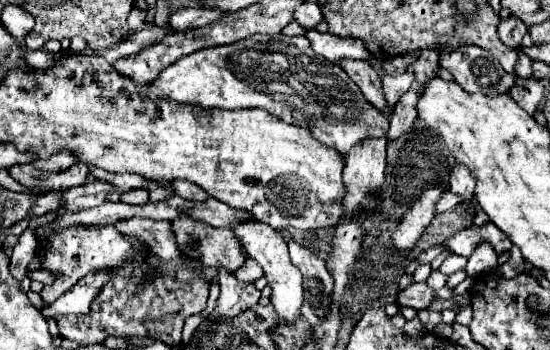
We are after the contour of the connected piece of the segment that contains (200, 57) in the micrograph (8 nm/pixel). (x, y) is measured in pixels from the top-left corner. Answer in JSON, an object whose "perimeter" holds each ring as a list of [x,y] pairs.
{"perimeter":[[[253,34],[241,42],[235,42],[231,46],[215,46],[205,48],[199,52],[193,52],[169,68],[165,68],[155,80],[151,80],[145,98],[165,98],[179,104],[191,104],[201,106],[203,110],[209,108],[225,108],[225,110],[239,110],[239,108],[263,108],[271,116],[309,128],[313,136],[341,154],[347,154],[351,146],[365,138],[381,138],[389,130],[389,120],[385,114],[375,110],[361,94],[361,90],[355,86],[355,82],[343,72],[343,68],[335,62],[325,60],[323,56],[317,56],[305,36],[269,36],[269,34]]]}

